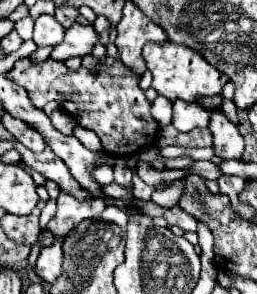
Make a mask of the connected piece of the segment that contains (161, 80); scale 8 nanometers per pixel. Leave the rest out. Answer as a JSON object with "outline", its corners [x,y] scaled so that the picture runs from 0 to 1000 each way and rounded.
{"outline":[[[658,136],[634,150],[580,143],[556,163],[556,197],[572,211],[572,231],[595,252],[588,293],[619,320],[650,327],[658,340],[704,333],[704,340],[751,347],[767,327],[837,327],[837,320],[860,320],[868,286],[891,272],[868,245],[829,231],[767,170],[743,170],[735,156],[712,156],[712,150],[673,150]]]}

